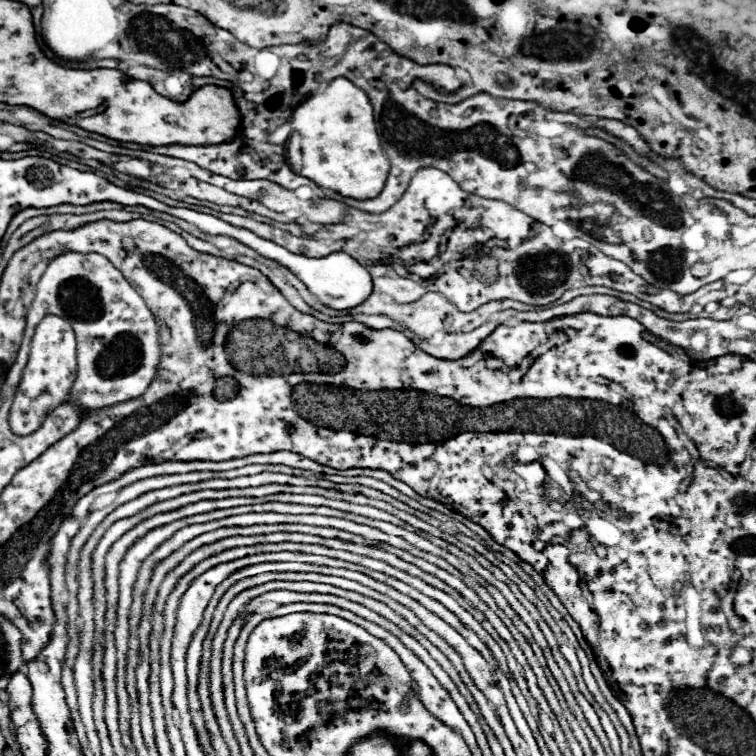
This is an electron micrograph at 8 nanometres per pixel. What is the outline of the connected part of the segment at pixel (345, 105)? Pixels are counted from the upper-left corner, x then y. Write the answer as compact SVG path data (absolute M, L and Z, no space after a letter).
M334 78L324 92L312 94L292 112L290 124L302 136L302 168L296 174L310 178L320 188L330 188L356 200L380 194L390 162L380 148L372 102L368 102L364 90L346 78Z

